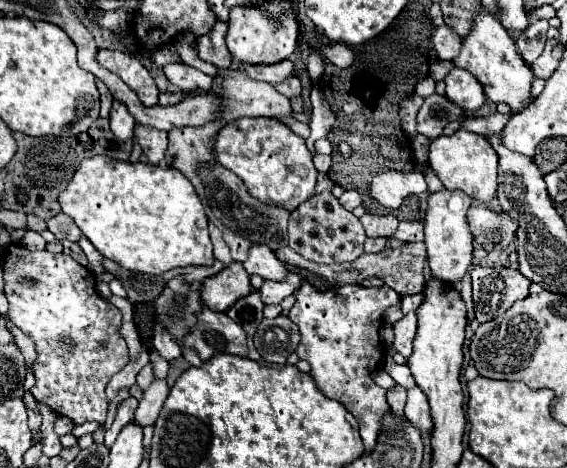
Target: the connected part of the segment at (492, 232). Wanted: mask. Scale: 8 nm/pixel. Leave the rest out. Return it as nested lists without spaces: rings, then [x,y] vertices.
[[[484,204],[470,206],[468,224],[474,240],[486,250],[494,248],[496,244],[508,246],[516,234],[516,222],[502,212],[492,212]]]

